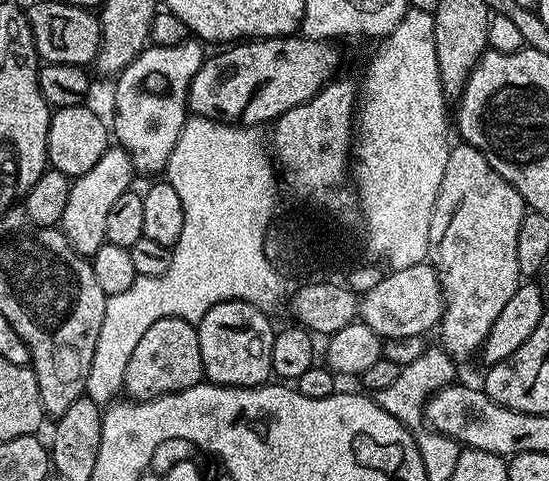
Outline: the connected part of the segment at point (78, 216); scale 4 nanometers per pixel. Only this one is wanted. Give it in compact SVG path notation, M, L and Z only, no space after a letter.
M108 147L101 159L85 171L85 175L74 178L69 191L69 200L65 203L65 215L61 228L65 239L82 257L91 258L107 240L105 222L113 202L125 195L131 188L131 180L136 180L137 174L129 155L118 147Z

